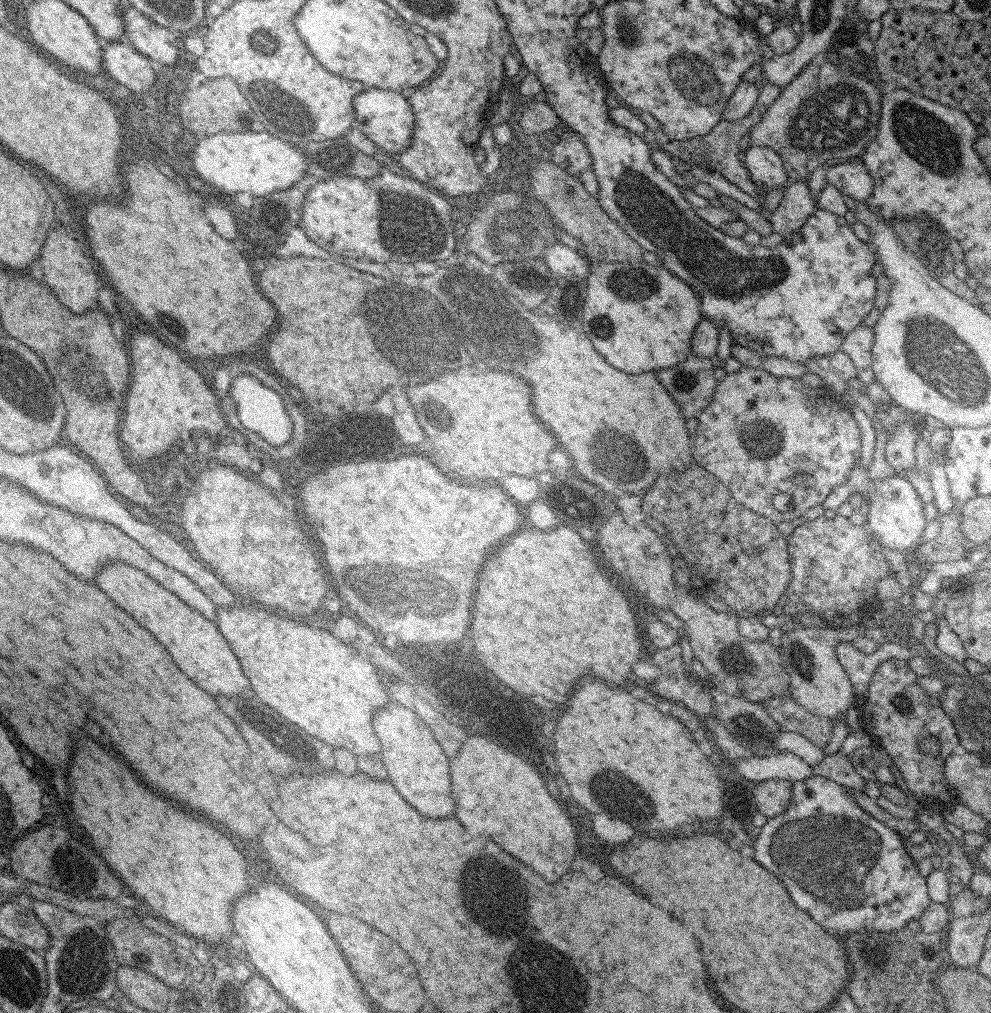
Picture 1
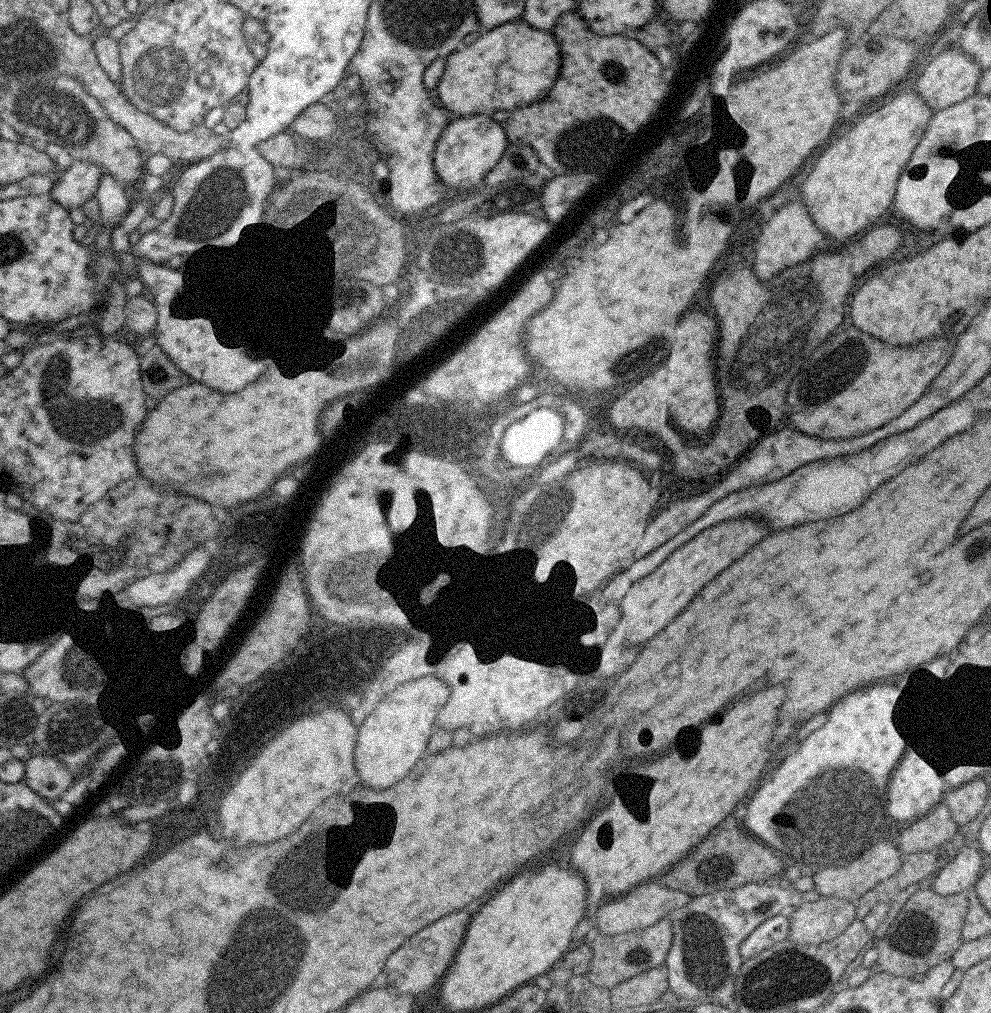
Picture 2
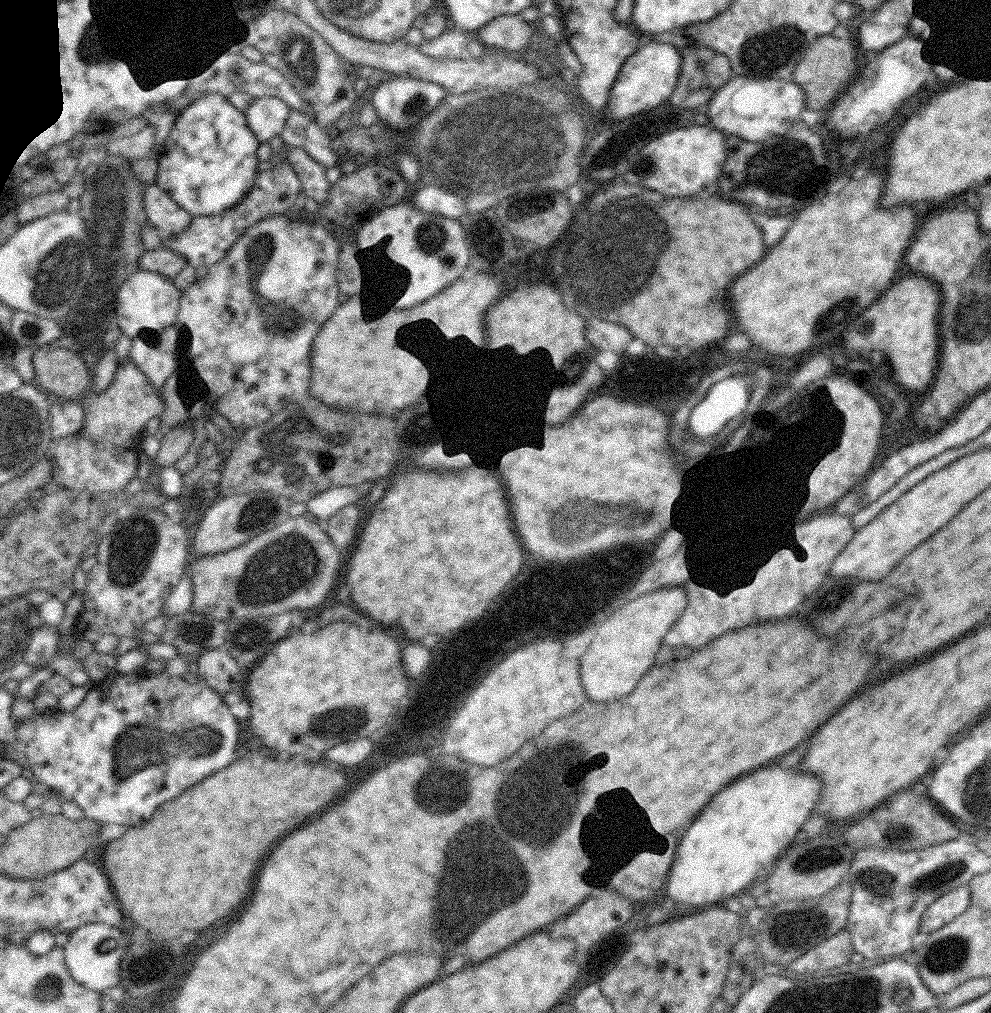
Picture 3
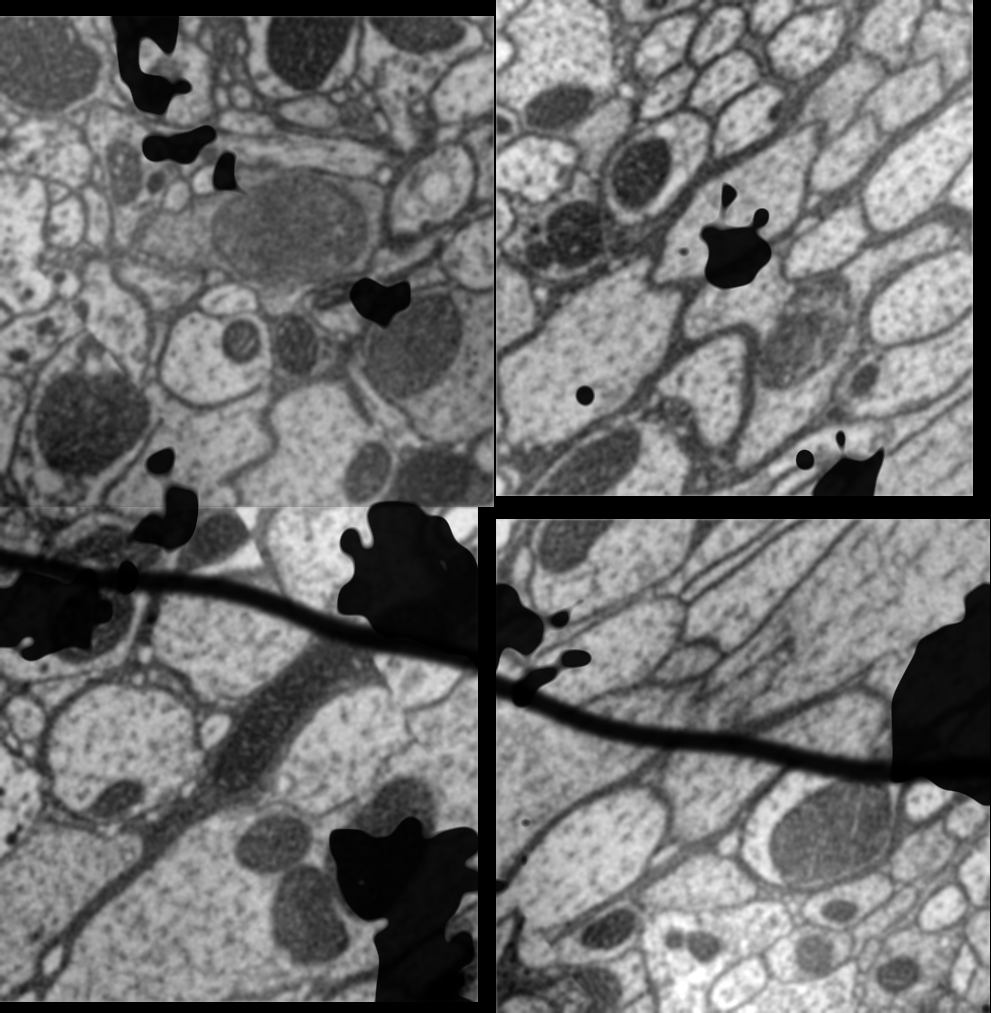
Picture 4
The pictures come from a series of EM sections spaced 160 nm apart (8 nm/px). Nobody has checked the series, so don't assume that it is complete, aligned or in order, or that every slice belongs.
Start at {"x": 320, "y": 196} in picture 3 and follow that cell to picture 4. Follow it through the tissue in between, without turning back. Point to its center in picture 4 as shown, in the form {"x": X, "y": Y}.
{"x": 97, "y": 223}

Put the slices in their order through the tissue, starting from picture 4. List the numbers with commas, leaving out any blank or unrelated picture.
4, 3, 2, 1

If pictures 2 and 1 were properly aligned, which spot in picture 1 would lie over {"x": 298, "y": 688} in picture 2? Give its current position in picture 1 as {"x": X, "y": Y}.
{"x": 492, "y": 705}

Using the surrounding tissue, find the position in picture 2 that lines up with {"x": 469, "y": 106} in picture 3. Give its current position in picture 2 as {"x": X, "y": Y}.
{"x": 273, "y": 193}

